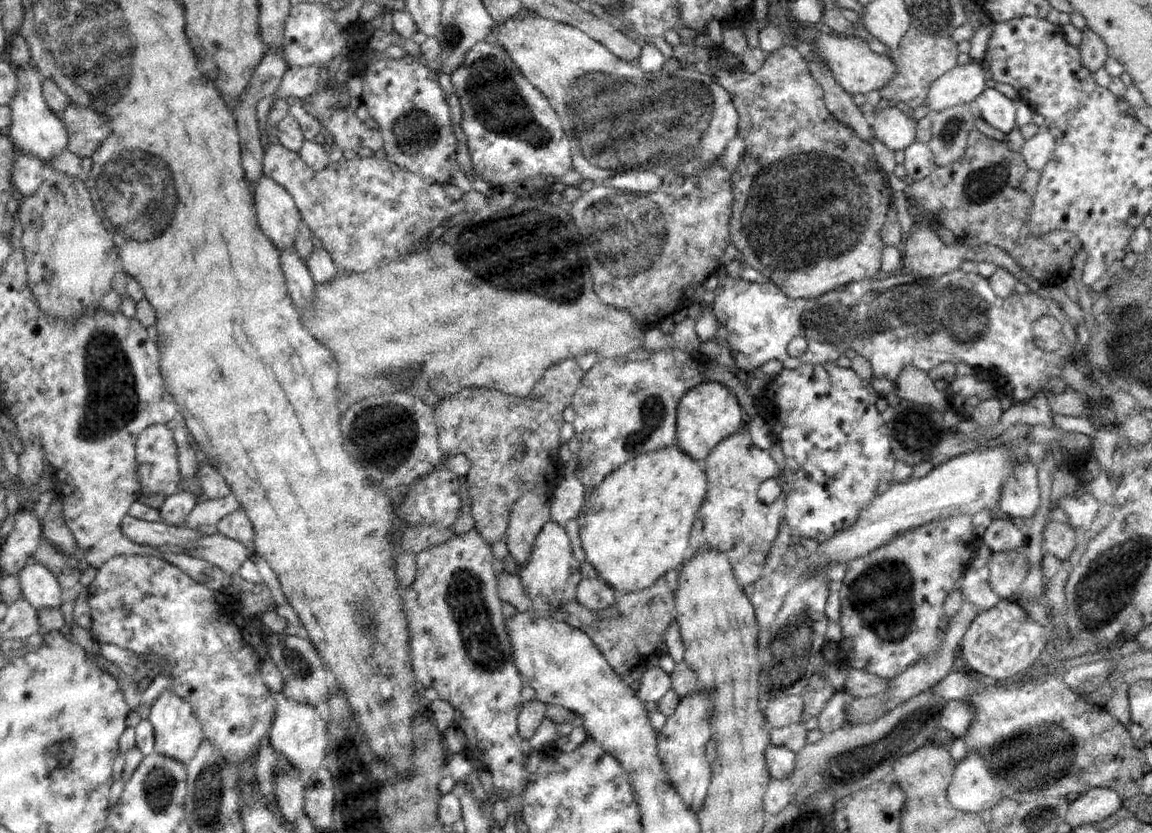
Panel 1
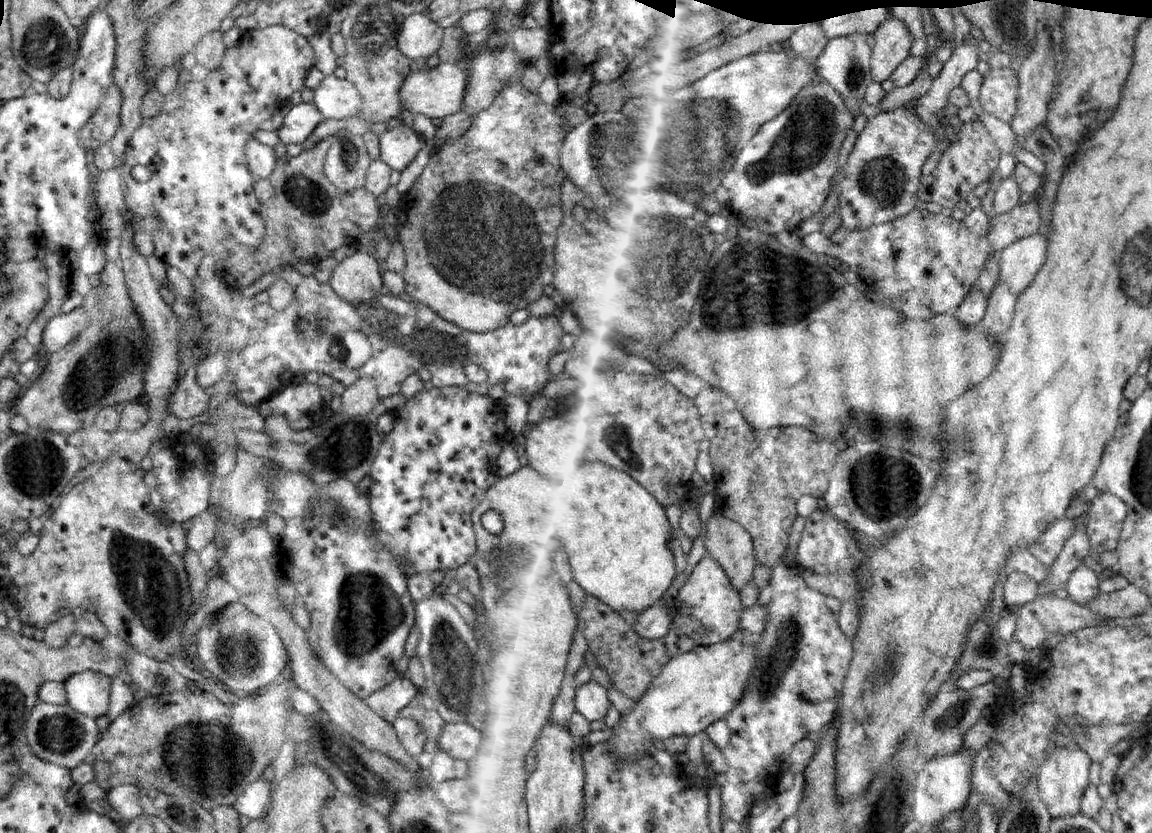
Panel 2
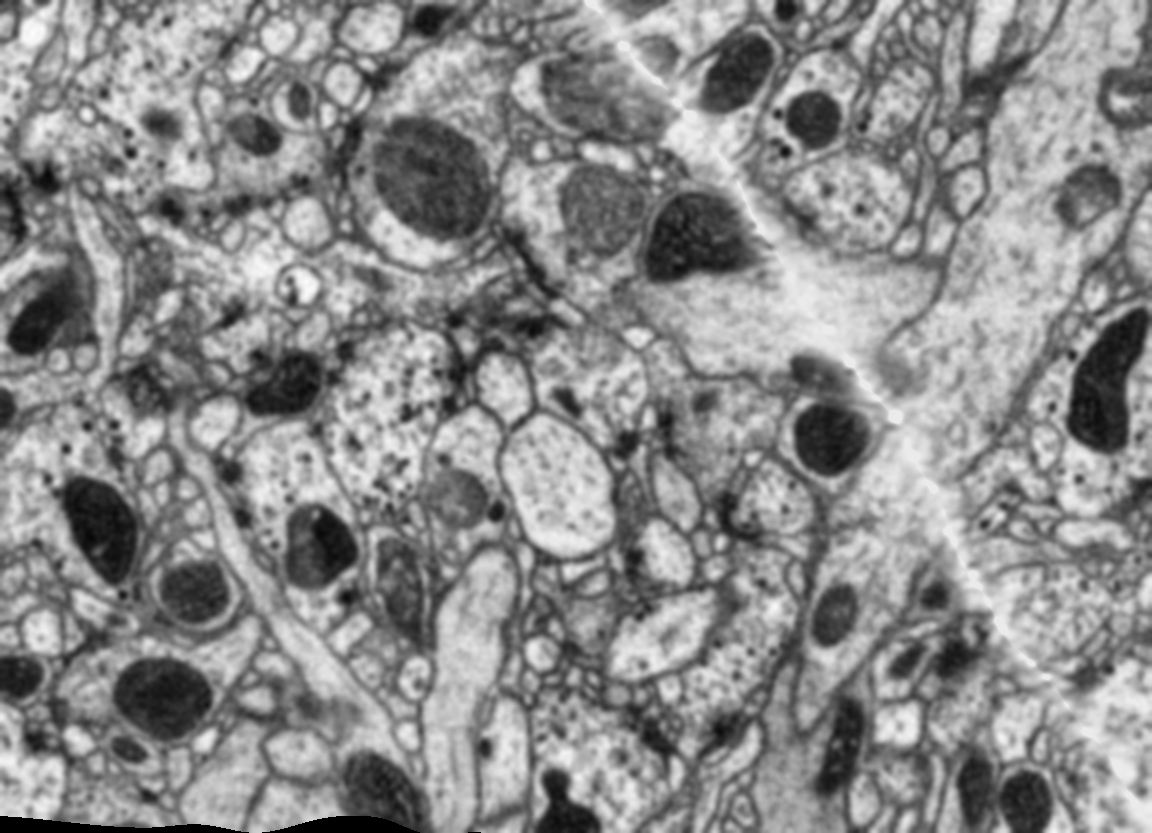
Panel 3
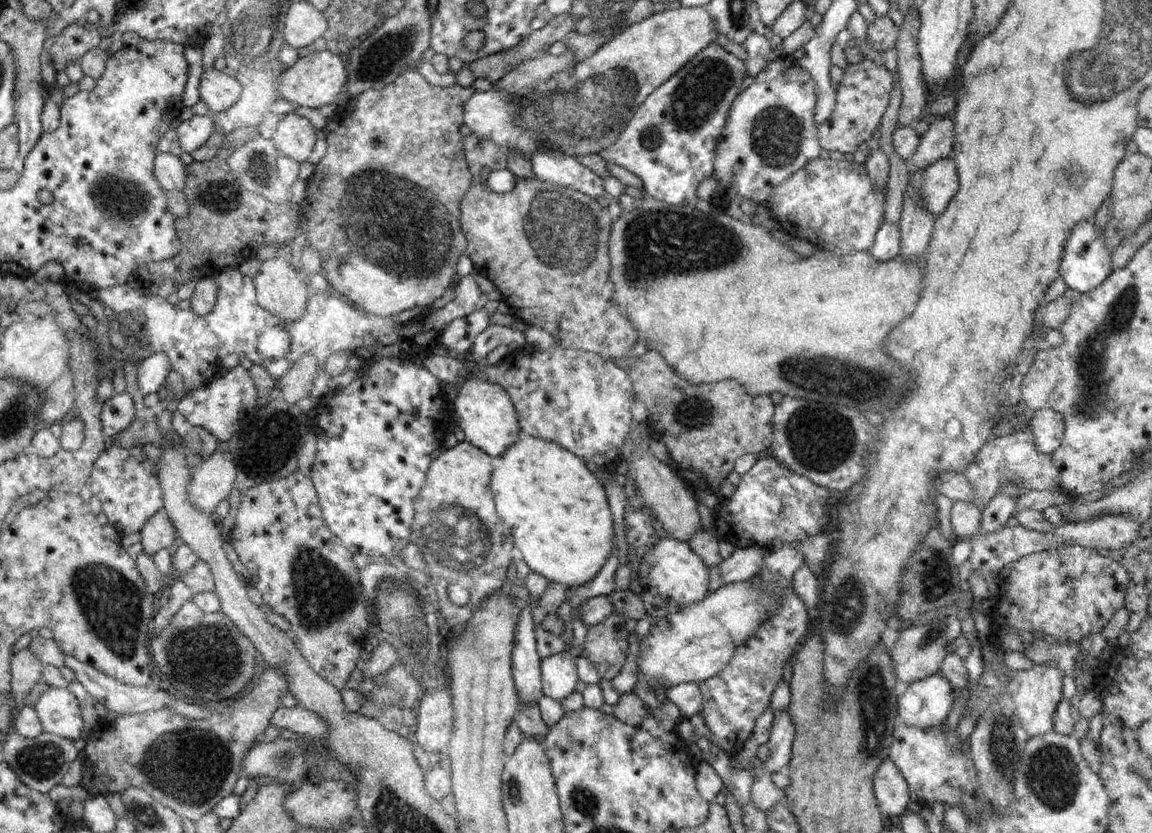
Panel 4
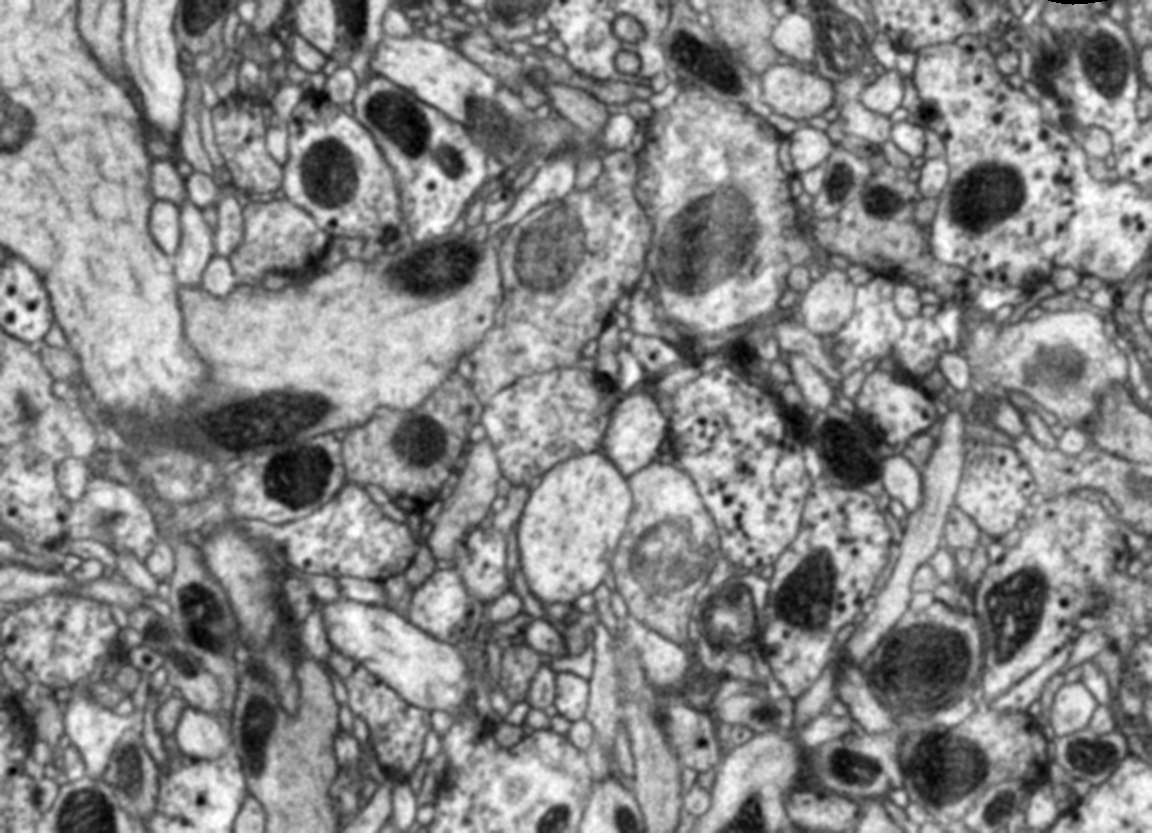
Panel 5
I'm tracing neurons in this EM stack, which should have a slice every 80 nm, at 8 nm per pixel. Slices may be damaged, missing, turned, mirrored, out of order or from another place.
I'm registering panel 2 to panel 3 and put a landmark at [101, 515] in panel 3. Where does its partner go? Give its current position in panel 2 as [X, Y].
[149, 575]

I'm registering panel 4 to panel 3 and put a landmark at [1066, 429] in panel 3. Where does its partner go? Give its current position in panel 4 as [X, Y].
[1063, 414]

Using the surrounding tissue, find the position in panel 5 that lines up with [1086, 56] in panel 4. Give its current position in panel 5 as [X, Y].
[14, 108]

